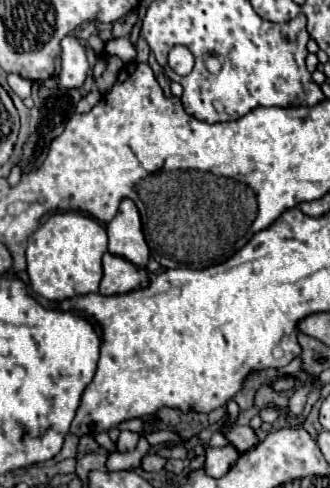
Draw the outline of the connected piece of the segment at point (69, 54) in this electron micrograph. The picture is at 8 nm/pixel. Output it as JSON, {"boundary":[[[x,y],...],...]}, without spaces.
{"boundary":[[[72,35],[64,37],[60,45],[62,45],[62,69],[60,69],[58,81],[66,89],[80,87],[88,75],[88,69],[90,69],[86,51],[80,45],[80,41]]]}

